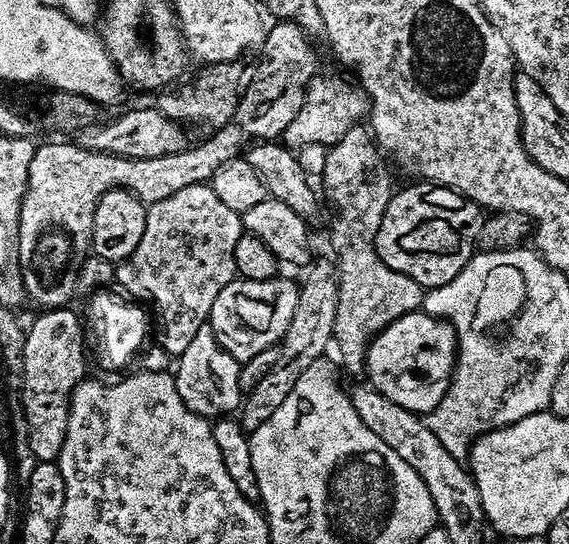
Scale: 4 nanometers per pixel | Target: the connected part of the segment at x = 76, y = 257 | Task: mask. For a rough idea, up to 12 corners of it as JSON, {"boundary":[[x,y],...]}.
{"boundary":[[266,31],[232,123],[138,160],[34,151],[19,222],[25,295],[74,299],[95,206],[148,206],[284,137],[318,75],[314,41]]}

